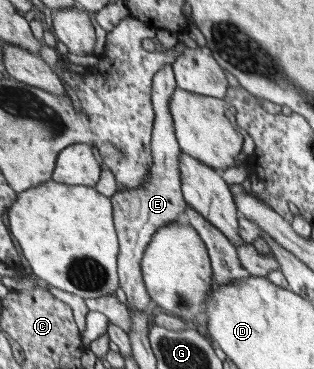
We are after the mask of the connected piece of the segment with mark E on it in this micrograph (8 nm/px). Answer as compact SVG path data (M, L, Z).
M167 64L153 78L153 105L155 106L155 128L153 130L153 158L151 172L138 189L119 189L111 196L115 207L115 226L120 240L119 278L120 286L126 294L127 303L133 310L152 314L156 308L155 300L149 295L148 287L142 276L142 259L152 238L160 228L184 219L188 204L182 188L180 146L170 103L177 89L177 78L172 64Z

